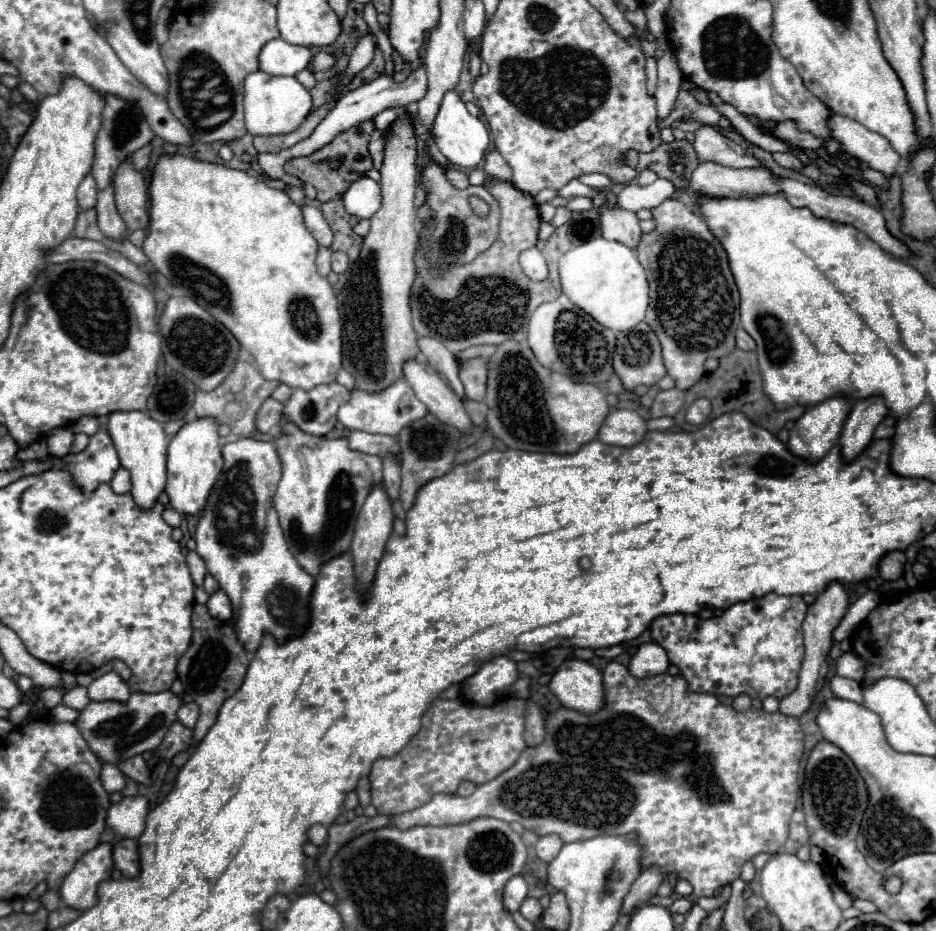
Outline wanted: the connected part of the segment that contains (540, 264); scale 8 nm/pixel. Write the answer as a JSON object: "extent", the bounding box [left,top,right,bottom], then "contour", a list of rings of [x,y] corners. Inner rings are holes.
{"extent":[520,248,548,280],"contour":[[[528,248],[520,252],[520,266],[532,280],[544,280],[548,276],[546,260],[538,248]]]}

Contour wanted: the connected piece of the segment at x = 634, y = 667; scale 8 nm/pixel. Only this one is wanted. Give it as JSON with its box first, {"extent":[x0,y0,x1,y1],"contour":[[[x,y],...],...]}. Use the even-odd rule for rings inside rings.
{"extent":[628,642,670,678],"contour":[[[648,642],[638,648],[638,652],[632,656],[628,668],[634,676],[646,678],[646,676],[654,676],[654,674],[664,674],[668,670],[668,666],[670,666],[670,662],[668,662],[666,650],[656,642]]]}

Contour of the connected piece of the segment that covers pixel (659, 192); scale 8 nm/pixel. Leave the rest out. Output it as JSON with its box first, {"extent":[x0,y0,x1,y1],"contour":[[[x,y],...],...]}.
{"extent":[618,178,674,212],"contour":[[[658,178],[654,184],[640,188],[638,184],[626,184],[620,190],[620,198],[618,198],[618,206],[638,212],[642,208],[656,208],[658,204],[662,204],[666,198],[670,198],[674,194],[674,186],[668,180]]]}

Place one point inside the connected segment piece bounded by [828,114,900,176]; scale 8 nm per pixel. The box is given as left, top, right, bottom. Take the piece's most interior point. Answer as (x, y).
(859, 142)

